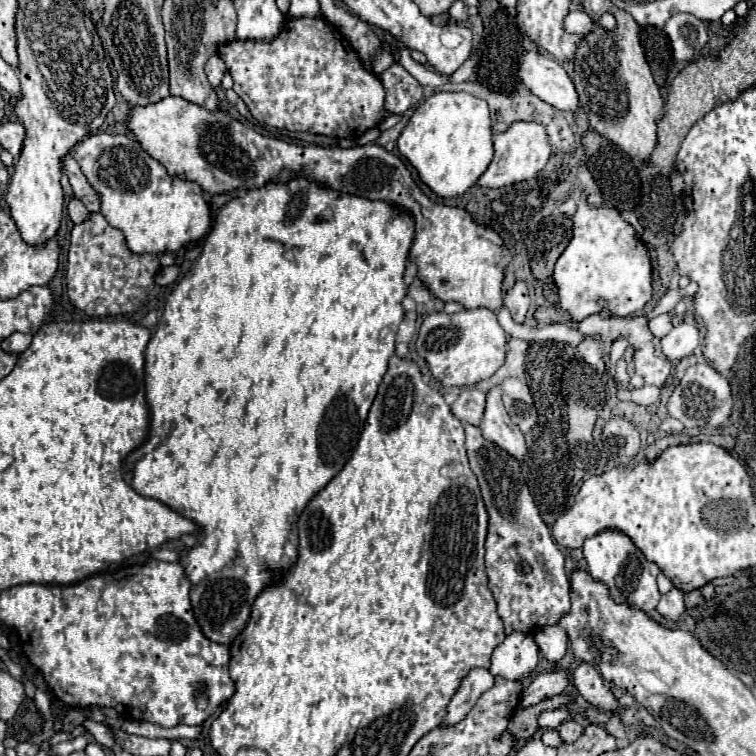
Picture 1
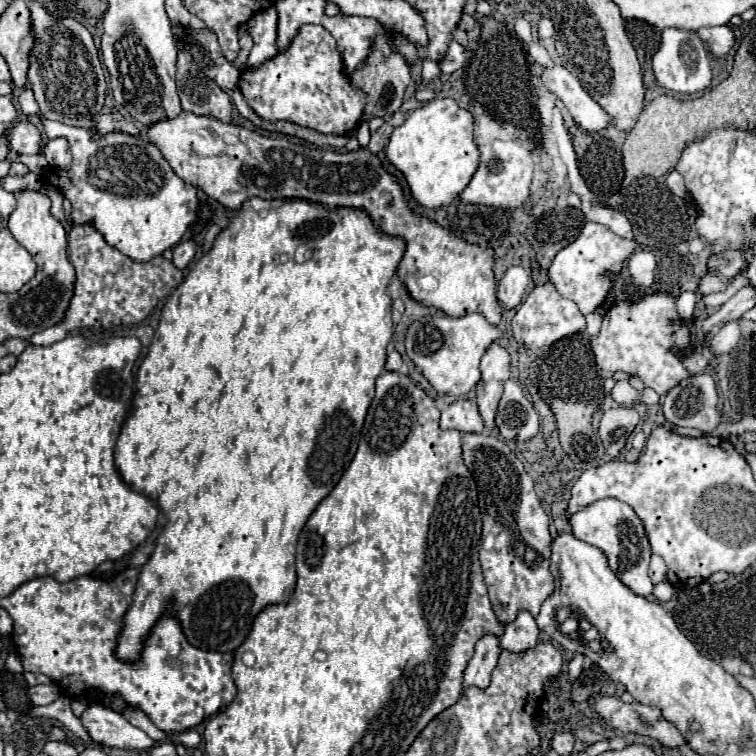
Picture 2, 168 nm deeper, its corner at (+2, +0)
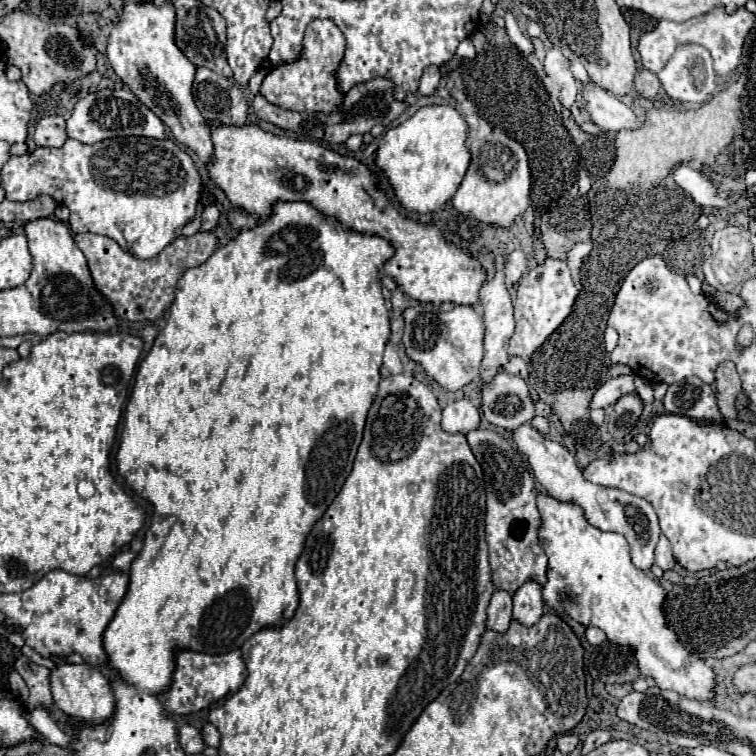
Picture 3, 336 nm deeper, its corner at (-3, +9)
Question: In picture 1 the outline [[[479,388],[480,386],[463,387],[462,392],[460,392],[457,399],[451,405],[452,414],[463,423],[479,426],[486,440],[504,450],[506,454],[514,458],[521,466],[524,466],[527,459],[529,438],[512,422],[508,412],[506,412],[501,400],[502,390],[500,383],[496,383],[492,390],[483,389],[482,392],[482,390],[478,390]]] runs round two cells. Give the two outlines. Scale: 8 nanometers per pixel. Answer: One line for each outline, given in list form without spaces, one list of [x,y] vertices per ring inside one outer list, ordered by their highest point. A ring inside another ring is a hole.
[[[496,383],[492,390],[486,390],[486,393],[485,412],[479,424],[480,431],[486,440],[504,450],[506,454],[524,466],[527,459],[528,436],[520,431],[506,412],[501,400],[500,383]]]
[[[480,386],[463,387],[462,392],[451,405],[451,412],[463,423],[474,426],[481,424],[486,406],[486,390],[478,390]]]

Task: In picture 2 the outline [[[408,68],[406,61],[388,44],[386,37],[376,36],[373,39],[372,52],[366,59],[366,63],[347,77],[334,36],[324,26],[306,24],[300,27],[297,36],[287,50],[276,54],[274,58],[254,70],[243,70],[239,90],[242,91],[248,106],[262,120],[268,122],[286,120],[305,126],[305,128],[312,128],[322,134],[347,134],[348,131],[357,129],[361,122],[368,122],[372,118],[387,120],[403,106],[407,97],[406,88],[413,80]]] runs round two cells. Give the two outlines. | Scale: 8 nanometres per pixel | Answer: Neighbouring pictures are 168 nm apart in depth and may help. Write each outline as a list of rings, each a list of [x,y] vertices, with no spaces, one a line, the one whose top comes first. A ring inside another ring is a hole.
[[[317,24],[300,27],[287,50],[254,70],[243,70],[239,81],[246,103],[262,120],[286,120],[322,134],[347,134],[361,124],[364,94],[350,86],[337,40]]]
[[[376,36],[373,47],[366,63],[349,76],[350,86],[359,90],[365,97],[365,106],[361,115],[361,122],[368,122],[372,118],[389,119],[403,106],[406,99],[406,88],[409,87],[411,78],[409,66],[406,61],[392,49],[386,37]]]

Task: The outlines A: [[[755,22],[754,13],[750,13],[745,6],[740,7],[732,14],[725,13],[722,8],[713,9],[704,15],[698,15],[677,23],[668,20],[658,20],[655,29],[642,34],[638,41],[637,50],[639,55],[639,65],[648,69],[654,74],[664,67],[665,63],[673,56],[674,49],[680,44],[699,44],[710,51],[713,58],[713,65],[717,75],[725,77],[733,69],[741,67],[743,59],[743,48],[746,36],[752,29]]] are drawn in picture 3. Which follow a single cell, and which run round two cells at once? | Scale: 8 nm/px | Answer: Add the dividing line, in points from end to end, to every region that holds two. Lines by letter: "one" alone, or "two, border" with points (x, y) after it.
A: one

